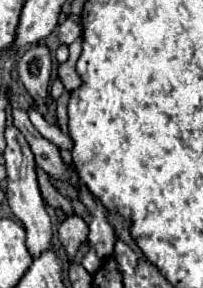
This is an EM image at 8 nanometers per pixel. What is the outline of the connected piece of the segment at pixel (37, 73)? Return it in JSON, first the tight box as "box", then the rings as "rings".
{"box":[17,42,53,114],"rings":[[[43,42],[29,48],[21,56],[19,66],[17,66],[19,80],[25,84],[25,88],[37,102],[37,110],[41,114],[47,112],[45,100],[47,100],[47,86],[49,86],[49,78],[51,78],[51,66],[53,66],[51,52],[49,52],[47,44],[43,44]]]}

